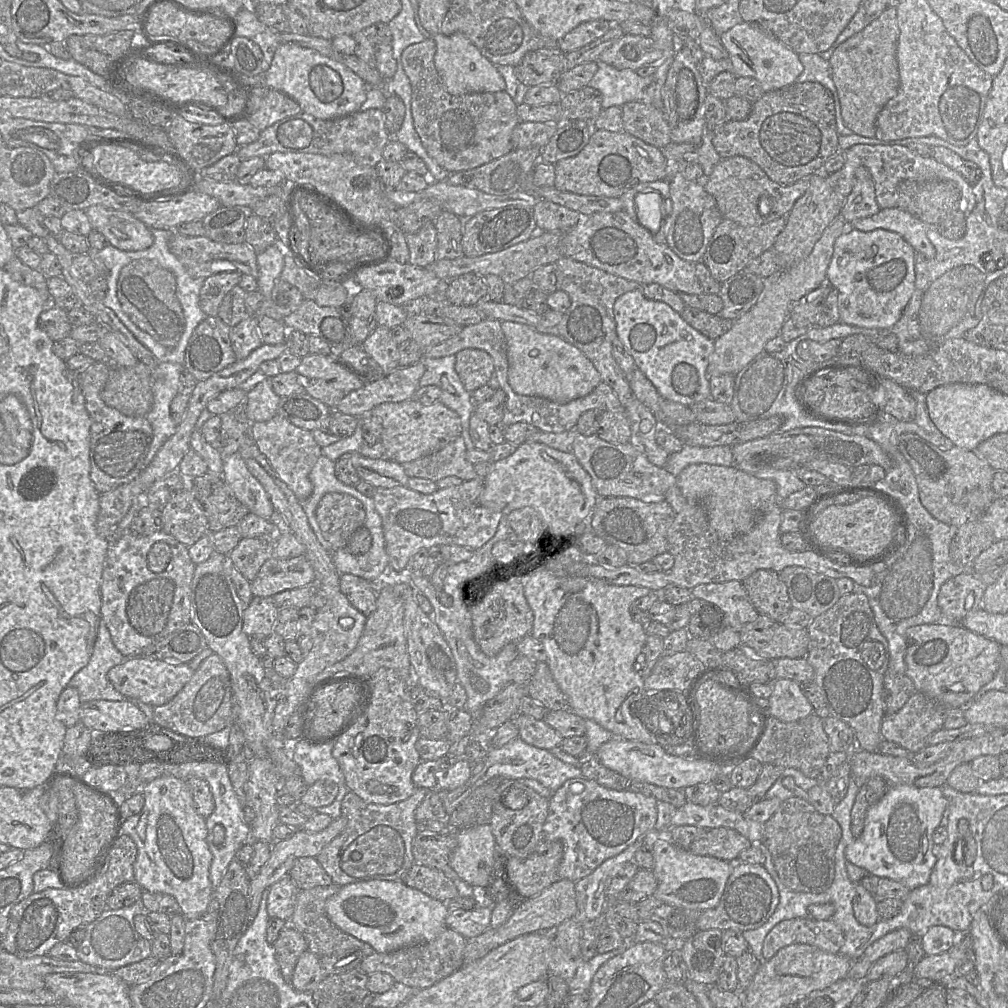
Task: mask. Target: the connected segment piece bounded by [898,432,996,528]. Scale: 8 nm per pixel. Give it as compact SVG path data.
M914 433L899 436L898 449L912 467L918 484L922 505L937 520L947 525L960 526L971 520L969 493L992 488L995 470L975 451L953 447L942 451Z

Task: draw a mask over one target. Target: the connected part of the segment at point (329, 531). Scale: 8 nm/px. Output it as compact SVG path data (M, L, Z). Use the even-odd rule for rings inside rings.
M340 492L326 493L316 509L323 537L333 550L345 548L350 536L365 522L363 504L355 497Z

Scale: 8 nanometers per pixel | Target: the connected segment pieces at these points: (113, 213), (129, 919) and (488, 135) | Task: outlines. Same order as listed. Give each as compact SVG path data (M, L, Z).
M102 205L90 206L85 212L92 229L104 235L110 245L119 250L145 250L154 242L151 229L132 213Z
M141 899L133 905L118 910L106 909L96 920L86 926L86 935L76 948L81 962L108 971L116 971L124 966L140 962L152 952L152 943L143 938L134 925L134 917L145 912Z
M433 38L409 45L402 52L403 69L411 84L413 124L429 156L450 173L470 170L513 150L512 132L520 122L514 99L504 91L450 94L435 67Z

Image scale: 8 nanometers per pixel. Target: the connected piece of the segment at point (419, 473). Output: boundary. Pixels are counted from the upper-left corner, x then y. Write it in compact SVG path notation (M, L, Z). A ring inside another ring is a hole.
M457 437L441 450L403 463L403 469L408 477L425 478L437 482L438 480L456 476L463 481L469 481L477 477L474 464L466 458L466 446L464 439Z

